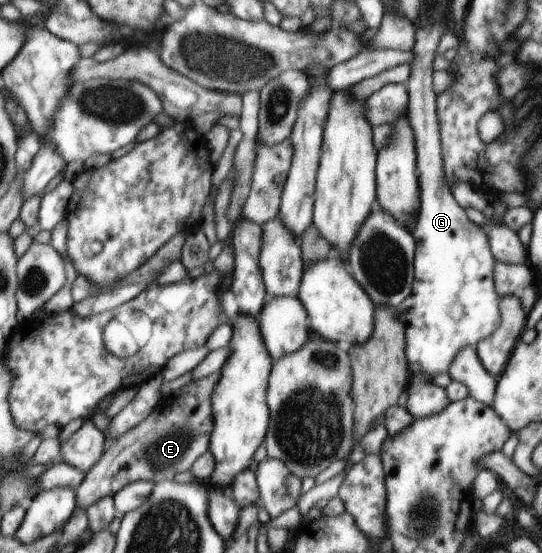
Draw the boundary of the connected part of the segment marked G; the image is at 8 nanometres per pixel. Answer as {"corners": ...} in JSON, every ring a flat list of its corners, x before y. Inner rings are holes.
{"corners":[[421,17,413,25,413,29,415,29,413,49,411,49,413,61,411,61,406,86,408,93,407,121,409,121,413,135,417,135,414,139,415,159,417,160,415,167,421,195,419,196,419,215,410,231,417,242,417,249,414,251,414,282,411,283,411,293,397,307,393,306,393,315,406,328,406,355,411,371,413,374,421,373,421,375,434,377,439,373,447,373,451,361,465,345,475,348,481,339,494,333,499,327,501,316,498,310,499,297,494,290,493,257,489,253,487,235,477,225,473,225,467,219,465,211,453,201,447,189,447,183,443,179,445,173,441,171,441,157,439,157,441,149,439,149,439,135,437,135,437,121,435,121,435,95,431,93,431,71,435,70,431,61,433,61,433,53,437,49,439,37,443,35,445,27,441,27,439,23,431,19,425,21]]}

